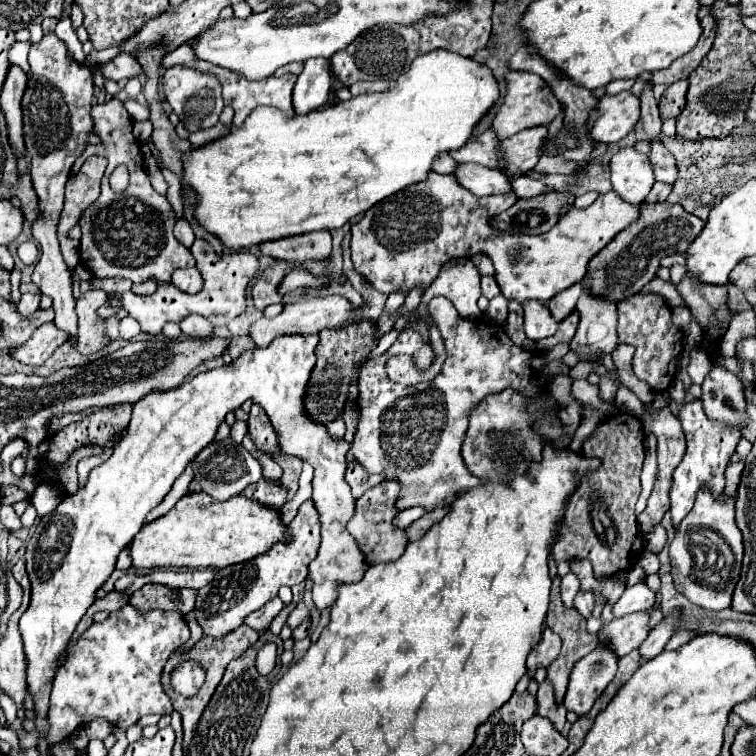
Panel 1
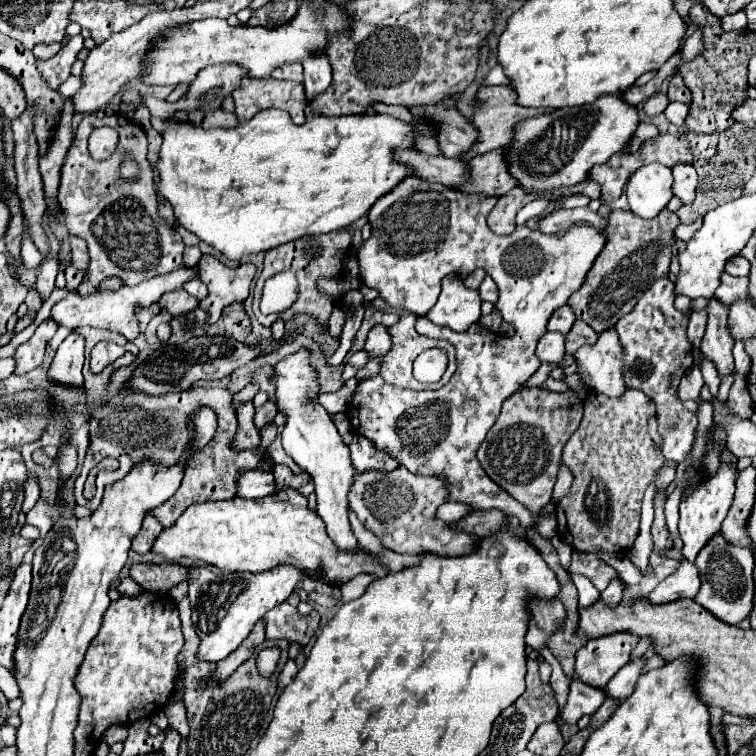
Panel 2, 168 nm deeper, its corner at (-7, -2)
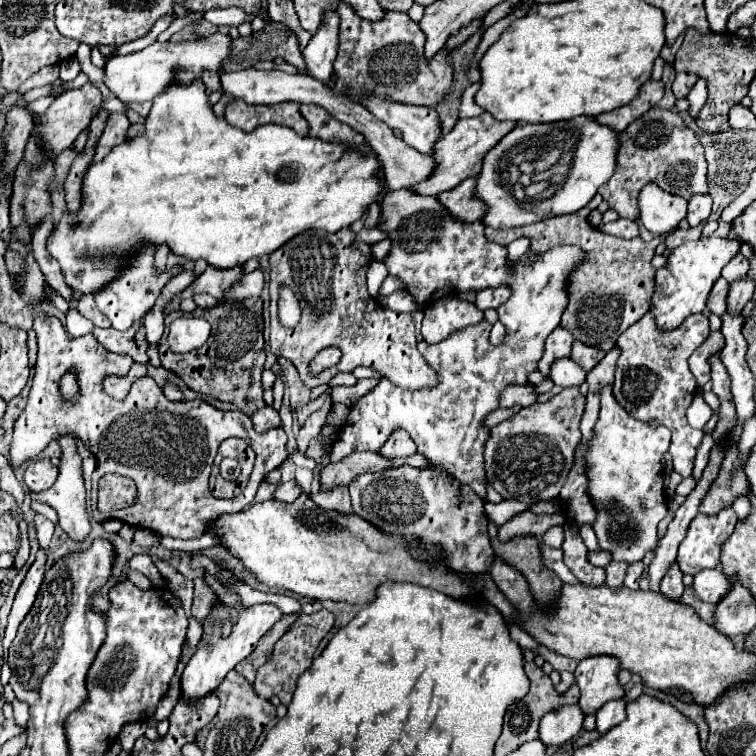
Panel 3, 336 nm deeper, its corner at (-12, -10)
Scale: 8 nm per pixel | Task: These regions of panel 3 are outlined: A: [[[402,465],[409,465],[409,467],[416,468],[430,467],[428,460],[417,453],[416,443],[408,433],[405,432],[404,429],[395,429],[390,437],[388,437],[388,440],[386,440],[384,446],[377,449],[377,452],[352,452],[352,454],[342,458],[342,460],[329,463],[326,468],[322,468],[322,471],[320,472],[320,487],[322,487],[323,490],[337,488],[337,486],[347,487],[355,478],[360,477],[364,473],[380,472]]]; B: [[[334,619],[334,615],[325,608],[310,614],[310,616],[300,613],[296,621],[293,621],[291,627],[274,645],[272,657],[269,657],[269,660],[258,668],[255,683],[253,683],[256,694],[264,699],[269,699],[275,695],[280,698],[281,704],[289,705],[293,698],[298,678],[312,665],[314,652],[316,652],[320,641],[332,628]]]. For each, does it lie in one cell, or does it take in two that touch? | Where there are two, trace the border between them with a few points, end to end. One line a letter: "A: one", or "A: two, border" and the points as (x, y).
A: two, border (376, 452), (388, 459), (408, 457), (416, 453)
B: one

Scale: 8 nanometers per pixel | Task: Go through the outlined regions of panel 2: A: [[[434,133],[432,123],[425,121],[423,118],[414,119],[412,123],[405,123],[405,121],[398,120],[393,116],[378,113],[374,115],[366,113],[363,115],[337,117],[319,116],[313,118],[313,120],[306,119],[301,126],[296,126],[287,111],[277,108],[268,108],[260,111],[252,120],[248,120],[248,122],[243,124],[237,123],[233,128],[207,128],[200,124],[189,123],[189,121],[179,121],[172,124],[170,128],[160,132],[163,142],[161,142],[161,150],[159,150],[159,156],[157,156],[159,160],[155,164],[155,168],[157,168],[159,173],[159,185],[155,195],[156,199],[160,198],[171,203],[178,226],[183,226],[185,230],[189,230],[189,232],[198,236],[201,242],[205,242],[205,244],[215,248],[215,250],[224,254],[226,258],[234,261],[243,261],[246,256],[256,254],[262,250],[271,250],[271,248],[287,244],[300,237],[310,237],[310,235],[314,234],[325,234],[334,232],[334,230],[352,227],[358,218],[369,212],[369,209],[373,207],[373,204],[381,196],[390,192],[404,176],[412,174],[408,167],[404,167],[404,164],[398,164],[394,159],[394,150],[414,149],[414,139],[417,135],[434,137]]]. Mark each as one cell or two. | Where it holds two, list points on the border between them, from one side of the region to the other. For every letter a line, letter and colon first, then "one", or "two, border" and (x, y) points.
A: one

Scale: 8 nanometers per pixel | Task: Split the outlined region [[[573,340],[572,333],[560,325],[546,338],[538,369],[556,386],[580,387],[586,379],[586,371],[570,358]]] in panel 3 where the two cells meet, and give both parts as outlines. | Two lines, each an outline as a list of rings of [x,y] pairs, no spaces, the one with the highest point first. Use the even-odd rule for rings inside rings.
[[[560,325],[546,338],[544,353],[538,362],[538,369],[544,377],[548,376],[555,360],[570,357],[573,340],[572,333]]]
[[[570,357],[555,360],[547,376],[556,386],[580,387],[586,379],[586,371]]]

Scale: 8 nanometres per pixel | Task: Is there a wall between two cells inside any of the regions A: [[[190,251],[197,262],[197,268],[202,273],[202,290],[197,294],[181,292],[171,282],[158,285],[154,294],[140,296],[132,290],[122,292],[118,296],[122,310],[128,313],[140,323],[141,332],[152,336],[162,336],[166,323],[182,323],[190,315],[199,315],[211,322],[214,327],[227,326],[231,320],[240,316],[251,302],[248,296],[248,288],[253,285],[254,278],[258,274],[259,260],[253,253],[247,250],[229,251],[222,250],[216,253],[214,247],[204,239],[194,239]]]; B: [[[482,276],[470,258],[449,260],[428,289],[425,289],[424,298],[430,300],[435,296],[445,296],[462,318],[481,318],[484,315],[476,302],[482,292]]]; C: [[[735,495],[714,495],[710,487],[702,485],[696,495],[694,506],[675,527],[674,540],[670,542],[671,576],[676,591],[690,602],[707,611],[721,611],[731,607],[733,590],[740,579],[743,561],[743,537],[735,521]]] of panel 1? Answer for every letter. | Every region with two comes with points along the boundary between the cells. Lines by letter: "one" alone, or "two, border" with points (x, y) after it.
A: one
B: one
C: one

